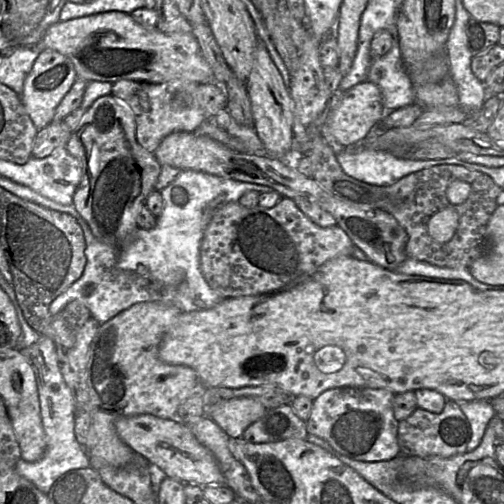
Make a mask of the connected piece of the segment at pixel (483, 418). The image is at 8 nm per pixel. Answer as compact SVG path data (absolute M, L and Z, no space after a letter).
M487 400L457 403L469 422L471 438L467 445L467 452L470 452L481 443L489 422L496 414L490 401Z

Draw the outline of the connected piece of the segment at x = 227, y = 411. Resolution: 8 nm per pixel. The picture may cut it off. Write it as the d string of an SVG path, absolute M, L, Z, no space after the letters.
M239 397L213 405L207 409L206 416L211 418L229 438L241 438L243 432L266 411L256 399Z

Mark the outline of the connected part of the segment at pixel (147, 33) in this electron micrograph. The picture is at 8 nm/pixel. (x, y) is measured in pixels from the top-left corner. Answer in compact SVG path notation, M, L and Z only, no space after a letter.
M109 11L67 21L59 21L45 32L40 47L65 55L72 62L78 79L114 83L127 79L149 83L164 83L182 79L197 84L214 82L213 72L200 52L195 36L190 33L164 33L156 27L145 28L129 13Z

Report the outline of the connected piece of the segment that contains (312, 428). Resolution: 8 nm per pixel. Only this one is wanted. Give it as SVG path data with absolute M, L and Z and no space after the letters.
M328 389L313 400L310 416L305 421L307 431L351 459L364 462L391 460L400 454L398 420L393 409L394 395L387 389Z

